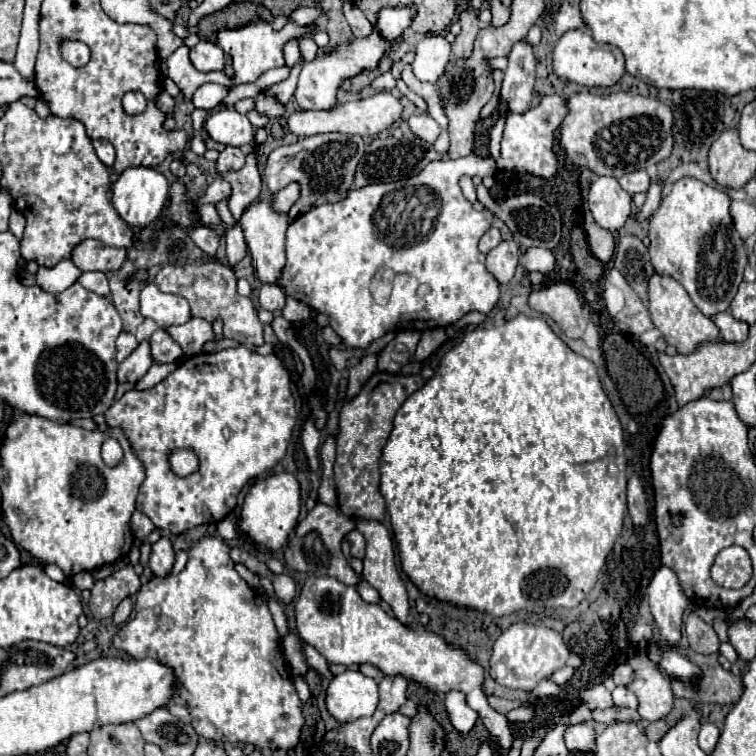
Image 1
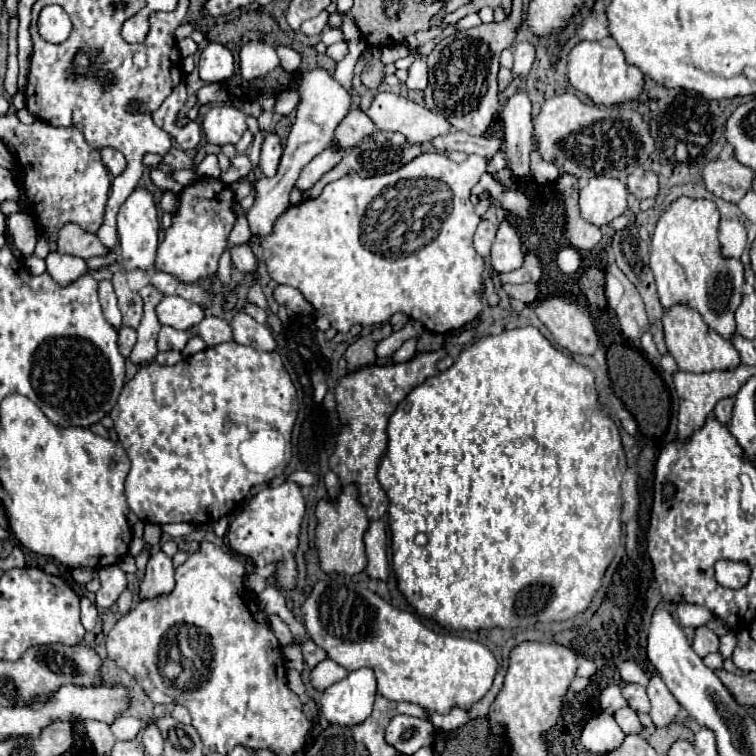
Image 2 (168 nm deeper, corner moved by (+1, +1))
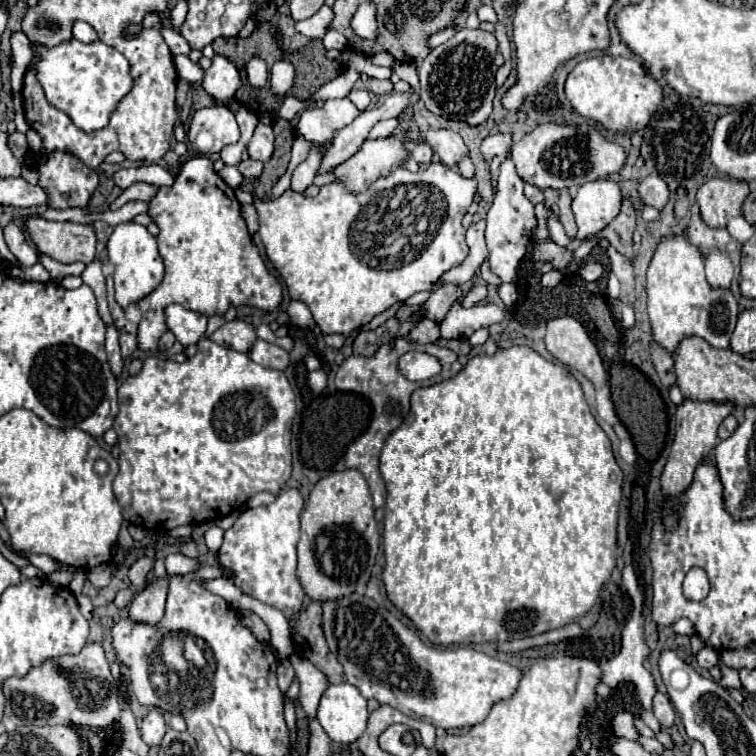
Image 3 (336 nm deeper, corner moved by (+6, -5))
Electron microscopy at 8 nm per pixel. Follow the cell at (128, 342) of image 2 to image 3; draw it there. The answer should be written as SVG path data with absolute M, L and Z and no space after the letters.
M121 333L119 343L121 343L121 355L123 357L129 357L137 349L137 337L131 333Z

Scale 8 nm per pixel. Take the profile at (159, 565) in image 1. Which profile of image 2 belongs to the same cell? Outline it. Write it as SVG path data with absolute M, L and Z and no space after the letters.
M154 551L150 555L146 575L140 583L140 599L154 599L174 589L174 565L168 555Z

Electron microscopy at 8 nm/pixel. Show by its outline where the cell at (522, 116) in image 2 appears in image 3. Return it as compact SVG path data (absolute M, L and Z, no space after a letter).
M509 155L501 163L501 173L499 173L499 183L497 183L497 193L495 201L487 213L487 247L489 247L489 263L491 271L501 277L503 283L515 283L517 281L517 267L527 253L529 245L529 233L537 225L535 213L533 213L533 203L527 201L523 195L523 179L517 175L513 167L513 159Z

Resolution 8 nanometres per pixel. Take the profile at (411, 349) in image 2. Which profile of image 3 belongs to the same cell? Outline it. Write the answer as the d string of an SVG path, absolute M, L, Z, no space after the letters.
M421 319L415 329L411 329L405 339L409 343L433 343L439 339L439 325L429 319Z

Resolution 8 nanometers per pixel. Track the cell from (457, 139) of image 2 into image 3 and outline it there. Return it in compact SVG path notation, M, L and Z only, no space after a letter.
M421 143L421 145L415 145L415 147L413 147L411 155L413 155L413 159L415 159L417 163L427 165L427 163L431 163L431 159L433 159L433 149L431 149L429 145Z

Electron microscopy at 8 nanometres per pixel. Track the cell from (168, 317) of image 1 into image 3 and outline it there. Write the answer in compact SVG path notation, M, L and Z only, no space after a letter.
M167 305L165 323L179 343L193 345L203 337L207 327L207 317L203 313L185 309L181 305Z

